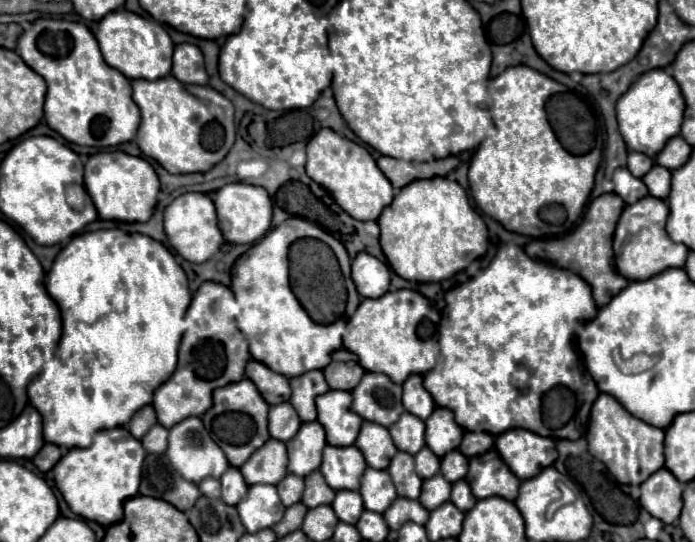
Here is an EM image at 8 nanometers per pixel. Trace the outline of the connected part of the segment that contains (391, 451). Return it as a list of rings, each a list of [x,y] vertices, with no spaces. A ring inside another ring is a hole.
[[[362,423],[360,435],[356,439],[356,447],[366,457],[366,463],[374,469],[386,469],[390,459],[396,455],[396,445],[388,433],[386,427],[380,427],[378,423]]]

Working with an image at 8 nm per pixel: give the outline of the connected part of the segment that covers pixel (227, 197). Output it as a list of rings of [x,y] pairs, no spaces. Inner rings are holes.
[[[228,183],[222,189],[212,193],[216,211],[218,211],[218,225],[222,235],[230,243],[254,243],[266,235],[270,229],[272,219],[272,199],[264,187],[248,185],[248,183]]]

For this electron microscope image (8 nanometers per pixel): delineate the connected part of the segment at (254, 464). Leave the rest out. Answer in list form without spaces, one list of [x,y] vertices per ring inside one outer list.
[[[268,439],[240,471],[244,471],[244,479],[248,479],[248,485],[252,483],[270,483],[276,485],[284,475],[288,467],[288,453],[286,445],[280,443],[278,439]]]

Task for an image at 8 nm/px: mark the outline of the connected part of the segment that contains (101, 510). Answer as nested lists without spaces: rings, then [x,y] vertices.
[[[104,429],[94,435],[94,443],[86,449],[70,449],[52,469],[54,481],[62,497],[66,499],[68,507],[100,525],[112,525],[122,519],[122,505],[126,499],[134,497],[140,487],[142,463],[146,451],[142,443],[130,435],[128,429]]]

